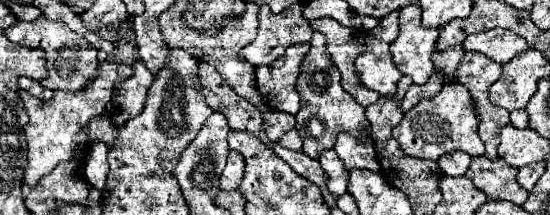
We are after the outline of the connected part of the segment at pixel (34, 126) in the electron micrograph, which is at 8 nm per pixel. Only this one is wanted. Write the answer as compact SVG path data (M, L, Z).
M103 61L103 63L99 63L99 77L93 79L79 93L55 91L51 101L41 101L37 97L31 97L25 91L19 91L19 97L23 99L25 111L29 115L29 123L25 125L25 139L29 145L29 163L25 169L25 185L29 185L29 187L37 185L37 181L41 181L41 177L51 173L59 163L73 159L75 151L85 147L83 127L89 123L91 117L105 113L105 109L111 103L115 85L129 79L131 73L133 73L133 69L129 65Z

